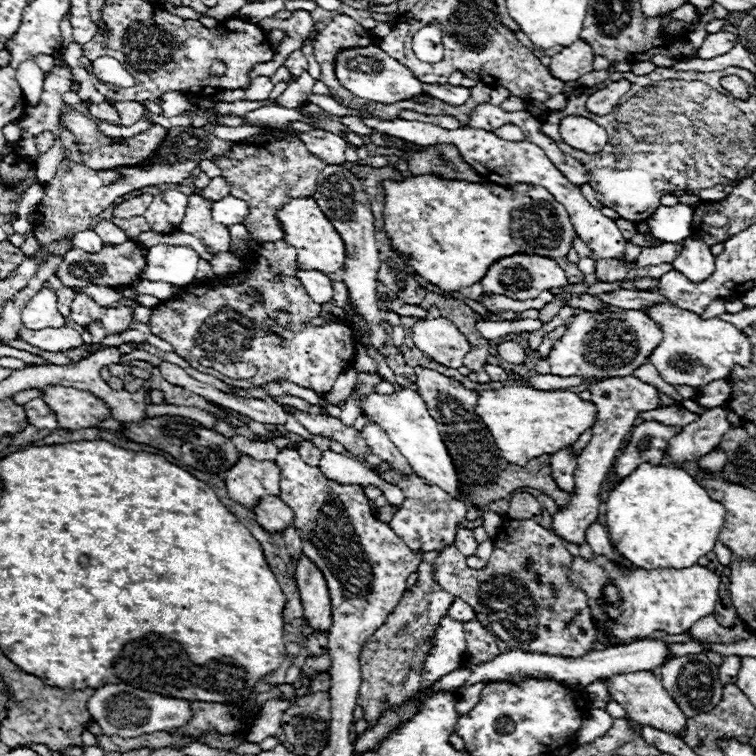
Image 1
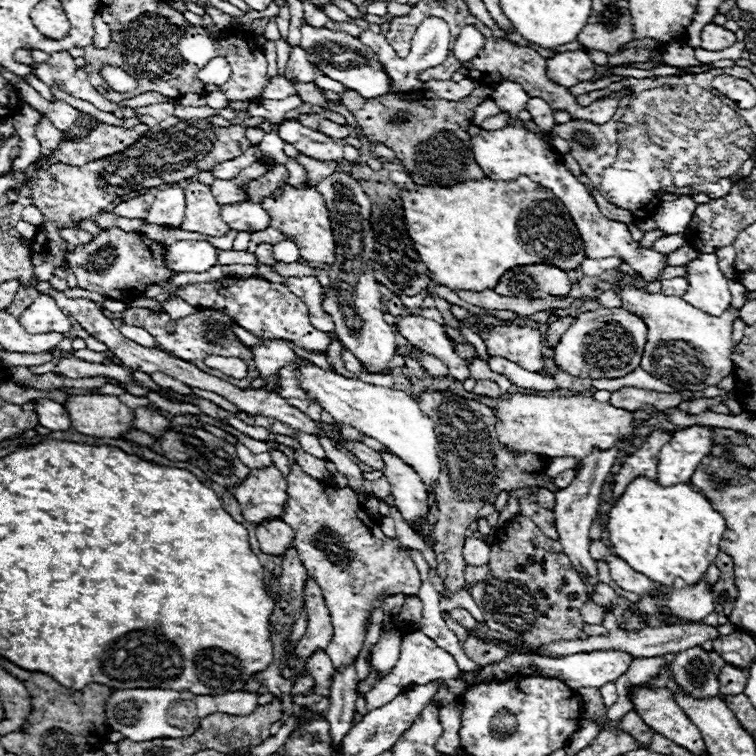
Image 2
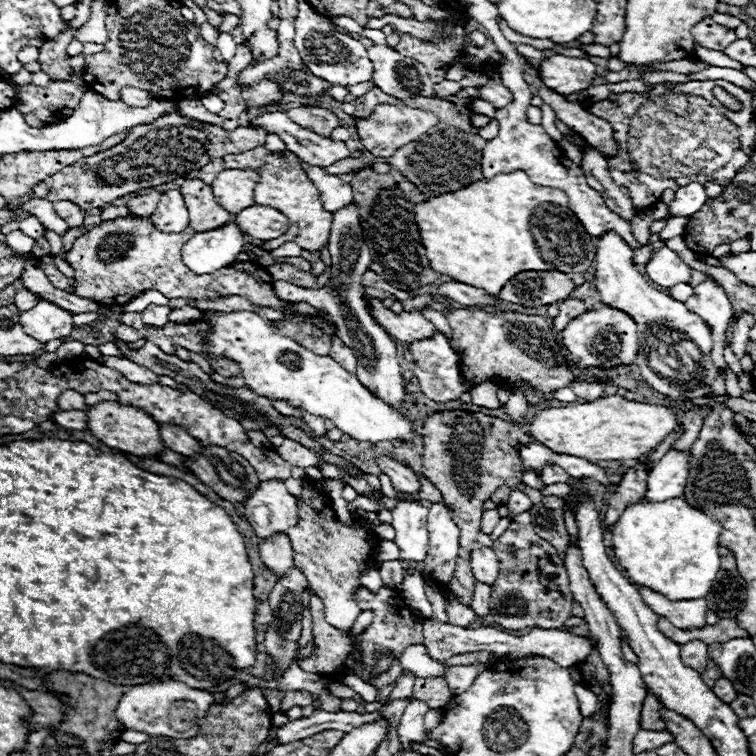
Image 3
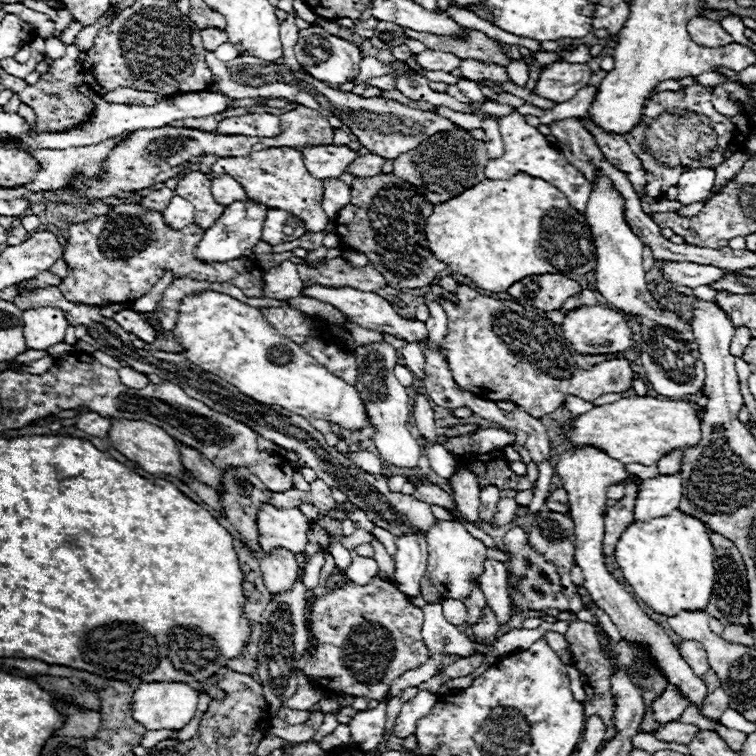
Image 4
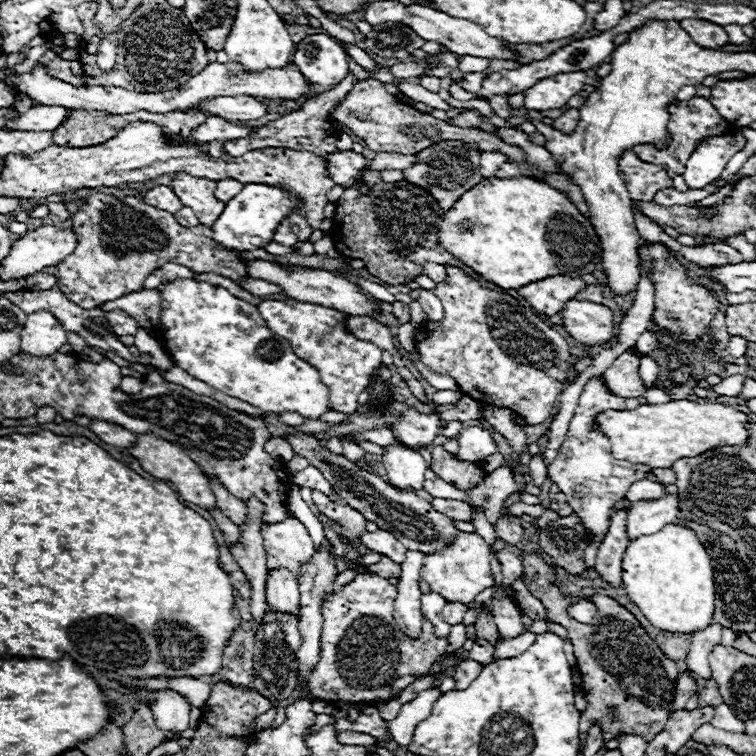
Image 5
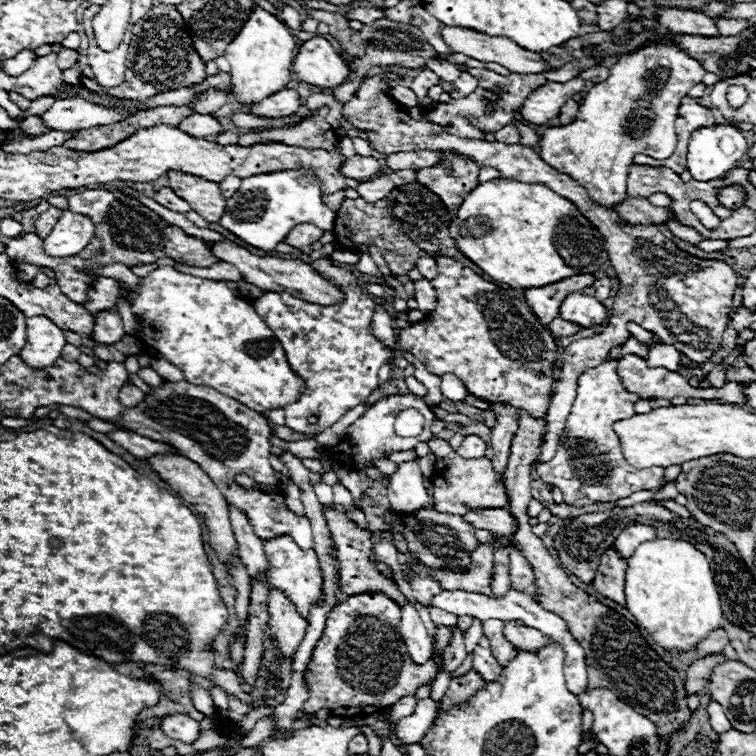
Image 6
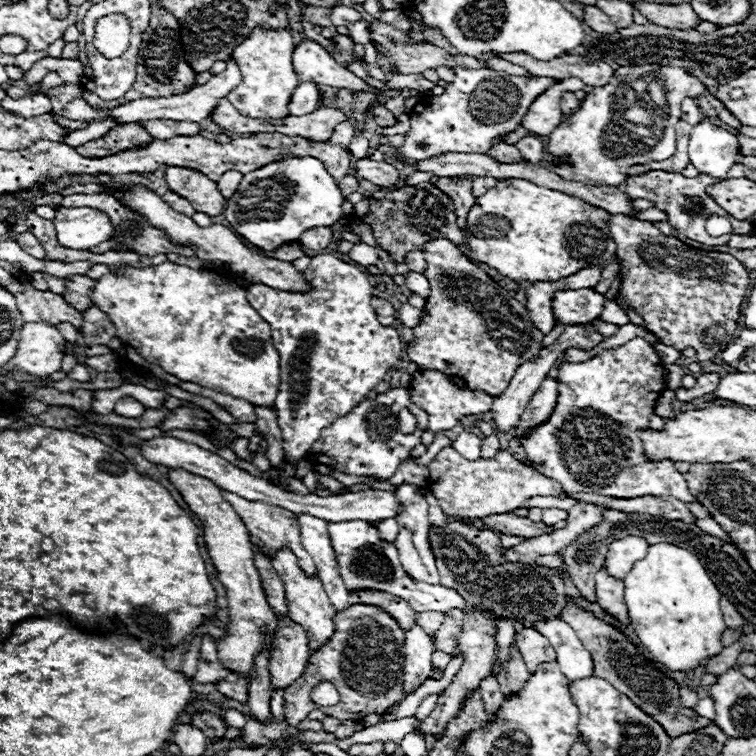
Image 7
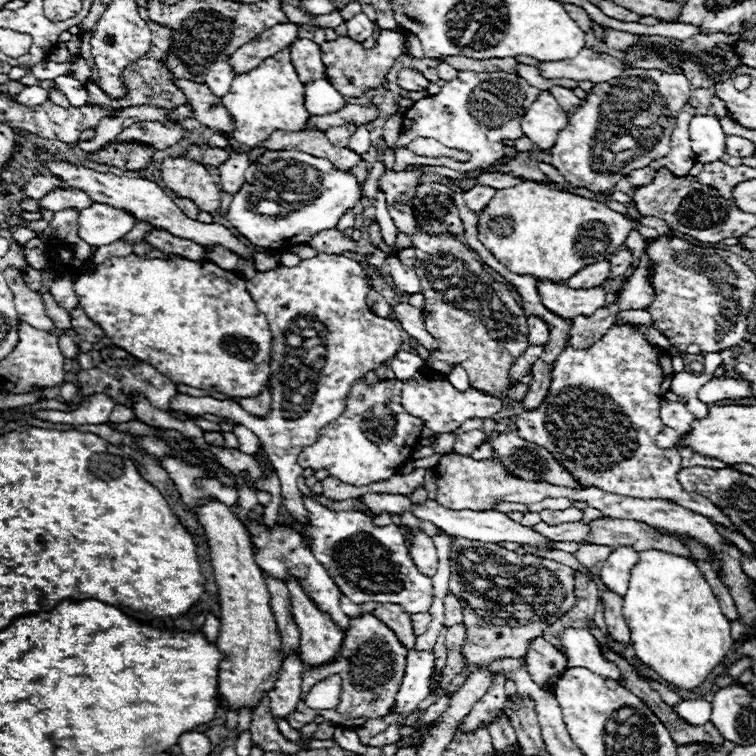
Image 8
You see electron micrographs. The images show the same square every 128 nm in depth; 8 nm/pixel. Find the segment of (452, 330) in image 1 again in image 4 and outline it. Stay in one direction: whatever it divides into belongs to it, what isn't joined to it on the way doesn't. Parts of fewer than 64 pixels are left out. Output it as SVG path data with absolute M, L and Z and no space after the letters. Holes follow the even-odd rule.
M314 284L314 286L306 286L304 294L310 298L316 298L320 302L332 304L334 308L344 312L352 322L356 322L368 330L376 330L380 334L392 334L392 336L402 338L406 342L420 342L422 338L426 338L426 324L424 322L402 318L388 300L384 300L382 296L378 296L374 292L360 292L356 288L326 288L326 286Z

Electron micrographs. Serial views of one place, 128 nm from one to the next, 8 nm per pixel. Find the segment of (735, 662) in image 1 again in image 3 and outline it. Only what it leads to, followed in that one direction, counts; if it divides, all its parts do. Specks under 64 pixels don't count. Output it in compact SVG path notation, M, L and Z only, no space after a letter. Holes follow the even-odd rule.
M724 676L716 680L716 684L712 686L712 690L716 692L716 696L718 696L720 700L724 700L724 702L728 702L728 704L738 696L738 692L736 692L736 690L734 690L734 686L732 686L732 682L730 682L730 680L726 680Z

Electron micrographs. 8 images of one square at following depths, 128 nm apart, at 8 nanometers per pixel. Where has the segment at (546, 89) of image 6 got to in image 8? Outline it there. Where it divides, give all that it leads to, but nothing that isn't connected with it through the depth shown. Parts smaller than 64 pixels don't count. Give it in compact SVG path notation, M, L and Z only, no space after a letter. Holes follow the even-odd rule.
M542 90L538 100L528 108L526 116L522 118L522 132L542 150L552 148L556 142L556 134L568 122L568 114L558 106L556 98Z

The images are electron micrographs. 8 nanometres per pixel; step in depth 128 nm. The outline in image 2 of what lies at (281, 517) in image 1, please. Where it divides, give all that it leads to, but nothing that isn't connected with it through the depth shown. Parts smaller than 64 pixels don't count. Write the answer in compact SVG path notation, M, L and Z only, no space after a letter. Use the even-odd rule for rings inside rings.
M270 518L270 520L264 520L260 526L258 526L258 542L260 542L260 548L266 552L266 554L282 554L288 550L288 546L292 544L294 540L294 532L288 524L284 524L284 520L280 518Z

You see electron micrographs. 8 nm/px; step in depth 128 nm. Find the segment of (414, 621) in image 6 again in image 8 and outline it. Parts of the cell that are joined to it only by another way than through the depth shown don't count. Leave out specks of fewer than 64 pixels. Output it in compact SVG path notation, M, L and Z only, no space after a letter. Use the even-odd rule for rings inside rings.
M408 650L408 664L404 680L396 694L394 712L412 712L428 696L428 678L434 668L432 650Z

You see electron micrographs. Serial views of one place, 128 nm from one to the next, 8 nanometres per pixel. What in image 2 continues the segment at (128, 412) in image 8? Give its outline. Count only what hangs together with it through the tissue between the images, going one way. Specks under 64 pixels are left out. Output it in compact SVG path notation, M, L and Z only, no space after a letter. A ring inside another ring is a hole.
M154 372L154 374L150 374L150 378L152 378L158 386L162 386L162 388L172 388L172 390L176 390L176 392L180 392L180 394L192 394L192 388L190 388L188 384L184 384L184 382L180 382L180 380L174 380L174 378L168 376L168 374Z

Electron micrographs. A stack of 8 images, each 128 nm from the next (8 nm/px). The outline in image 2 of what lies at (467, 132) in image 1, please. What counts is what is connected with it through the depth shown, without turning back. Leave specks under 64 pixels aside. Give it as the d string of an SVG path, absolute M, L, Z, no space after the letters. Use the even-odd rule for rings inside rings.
M522 122L518 124L508 124L502 130L480 130L480 134L470 138L472 144L472 154L476 164L480 164L482 172L486 174L486 178L492 180L516 180L516 176L528 176L530 180L536 180L536 184L542 184L544 188L552 190L562 204L566 204L572 220L576 222L576 228L580 232L580 238L584 238L584 248L588 252L588 258L620 258L624 260L630 268L634 268L636 272L640 272L646 280L654 282L656 274L666 268L664 266L664 254L652 250L652 248L642 248L638 242L634 242L630 238L628 226L616 220L610 220L606 216L602 216L602 212L598 210L594 198L586 192L584 184L578 182L568 168L564 166L562 156L544 140L536 138L534 134L530 134Z

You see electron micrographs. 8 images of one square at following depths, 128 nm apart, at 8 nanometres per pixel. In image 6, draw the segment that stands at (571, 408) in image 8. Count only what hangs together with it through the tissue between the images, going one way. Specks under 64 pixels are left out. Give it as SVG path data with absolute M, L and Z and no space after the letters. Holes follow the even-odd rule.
M630 338L630 340L624 344L624 348L622 348L622 356L626 356L626 354L638 354L638 356L646 358L646 356L648 356L648 350L646 350L642 344L638 344L634 338ZM616 360L602 362L590 368L578 378L576 400L572 404L570 416L566 420L564 434L556 456L550 462L534 464L538 476L562 490L564 502L576 508L592 504L608 504L630 496L638 490L656 490L662 484L664 468L634 468L630 466L622 452L620 440L612 432L612 424L622 418L634 416L634 402L638 396L626 392L616 374Z

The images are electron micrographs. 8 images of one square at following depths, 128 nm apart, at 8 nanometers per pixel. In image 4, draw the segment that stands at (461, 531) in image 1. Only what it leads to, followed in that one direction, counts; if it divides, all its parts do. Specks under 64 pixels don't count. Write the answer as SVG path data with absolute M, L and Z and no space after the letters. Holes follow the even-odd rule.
M484 560L484 574L478 580L486 602L494 610L498 622L506 622L512 616L510 600L508 600L508 580L506 580L506 566L498 560Z

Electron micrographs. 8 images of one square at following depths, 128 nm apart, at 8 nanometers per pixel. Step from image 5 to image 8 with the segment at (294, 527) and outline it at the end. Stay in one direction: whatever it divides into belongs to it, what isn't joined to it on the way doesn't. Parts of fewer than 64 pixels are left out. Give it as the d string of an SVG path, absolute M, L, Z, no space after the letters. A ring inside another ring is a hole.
M286 578L286 584L292 592L292 616L300 630L304 664L318 666L330 662L340 652L344 632L334 624L332 618L328 618L326 612L316 608L296 578Z

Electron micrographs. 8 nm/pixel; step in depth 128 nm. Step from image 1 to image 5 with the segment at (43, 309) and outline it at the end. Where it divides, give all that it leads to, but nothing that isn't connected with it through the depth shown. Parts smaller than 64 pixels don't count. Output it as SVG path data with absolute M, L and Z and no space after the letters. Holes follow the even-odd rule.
M48 310L28 314L22 328L22 352L32 356L52 356L66 344L66 330Z

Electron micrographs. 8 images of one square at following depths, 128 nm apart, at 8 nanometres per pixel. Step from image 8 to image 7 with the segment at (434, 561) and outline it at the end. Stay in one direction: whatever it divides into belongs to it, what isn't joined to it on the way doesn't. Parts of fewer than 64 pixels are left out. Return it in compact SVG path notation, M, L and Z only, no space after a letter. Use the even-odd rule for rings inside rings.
M400 484L396 490L396 498L400 500L400 504L404 504L404 508L400 508L400 516L394 518L398 522L396 548L400 550L400 564L402 564L404 572L408 572L408 576L414 576L414 580L424 580L426 584L440 584L434 554L432 554L430 544L428 544L430 522L428 522L426 498L422 496L422 492L416 484Z

